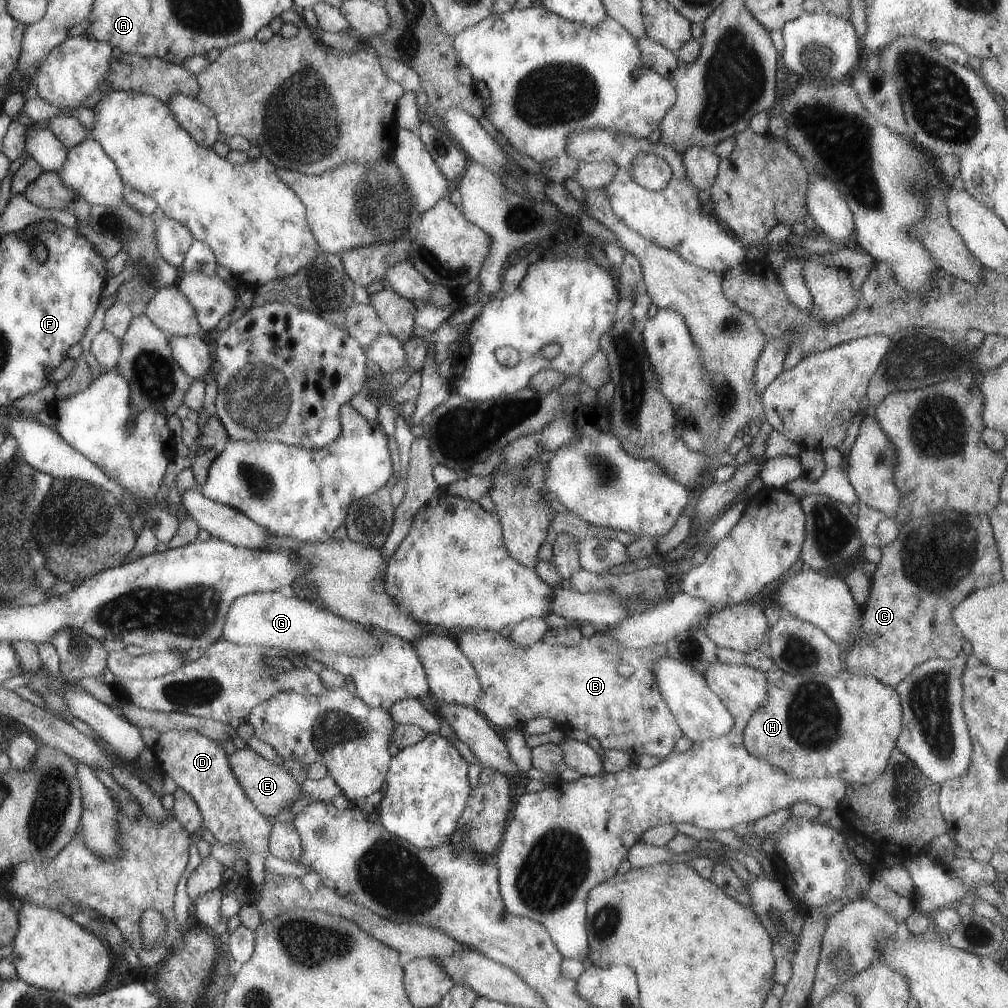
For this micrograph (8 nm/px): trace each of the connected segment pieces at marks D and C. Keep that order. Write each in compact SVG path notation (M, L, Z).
M170 729L166 732L158 734L157 743L153 746L157 767L162 776L170 776L178 789L186 791L196 802L200 809L203 826L208 832L220 841L222 844L237 841L238 843L246 843L253 851L247 856L247 864L249 865L249 874L247 884L250 885L258 894L261 892L261 886L265 884L265 857L269 854L269 836L275 819L260 814L254 805L248 800L244 794L242 787L236 780L232 769L230 768L227 754L223 751L217 740L208 738L206 735L192 729Z
M942 511L910 519L901 525L894 542L881 548L881 559L870 578L870 595L862 605L861 632L866 636L854 641L844 655L845 670L855 675L870 675L895 689L912 670L932 657L956 658L964 647L963 634L953 621L953 610L972 591L1004 580L1001 558L989 516L962 511Z

